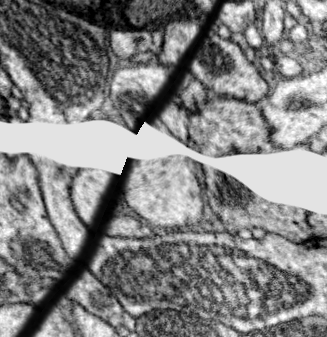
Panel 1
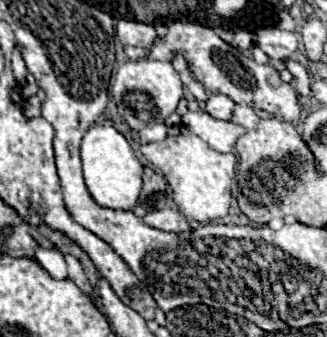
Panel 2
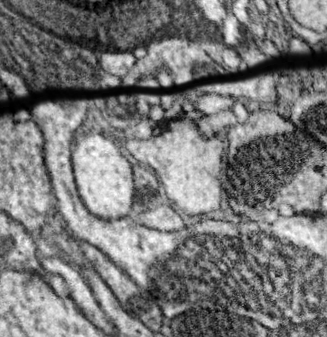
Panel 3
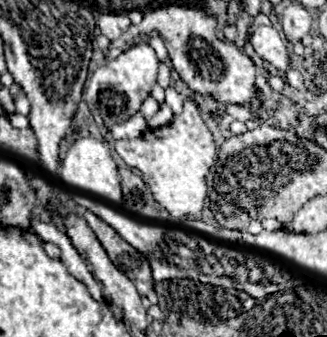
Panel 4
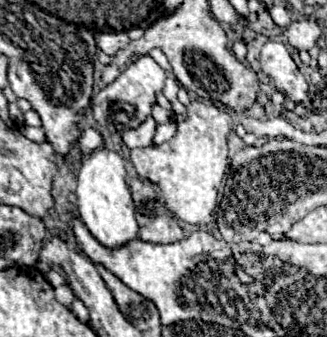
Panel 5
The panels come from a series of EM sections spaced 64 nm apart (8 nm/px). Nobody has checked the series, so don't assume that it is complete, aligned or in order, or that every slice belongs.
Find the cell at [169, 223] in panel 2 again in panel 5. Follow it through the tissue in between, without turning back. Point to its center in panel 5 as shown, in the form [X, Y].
[163, 230]

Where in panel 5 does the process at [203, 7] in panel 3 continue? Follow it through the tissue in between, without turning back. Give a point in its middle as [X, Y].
[221, 10]

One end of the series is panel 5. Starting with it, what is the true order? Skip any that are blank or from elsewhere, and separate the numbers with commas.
5, 4, 3, 2, 1

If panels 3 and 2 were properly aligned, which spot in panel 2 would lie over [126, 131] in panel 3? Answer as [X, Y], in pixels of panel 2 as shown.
[139, 128]

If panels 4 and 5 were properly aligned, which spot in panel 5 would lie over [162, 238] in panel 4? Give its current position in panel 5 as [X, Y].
[166, 284]

